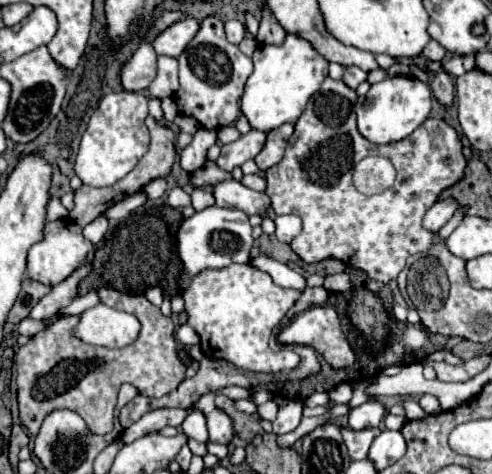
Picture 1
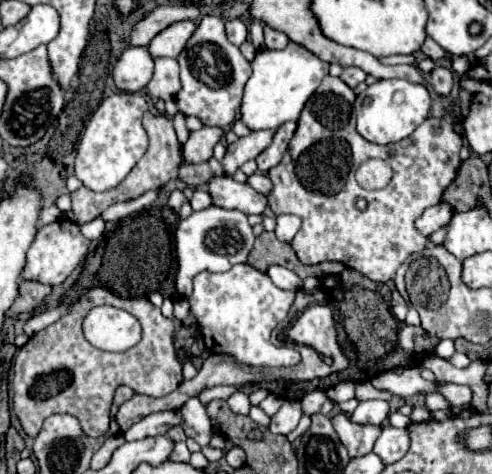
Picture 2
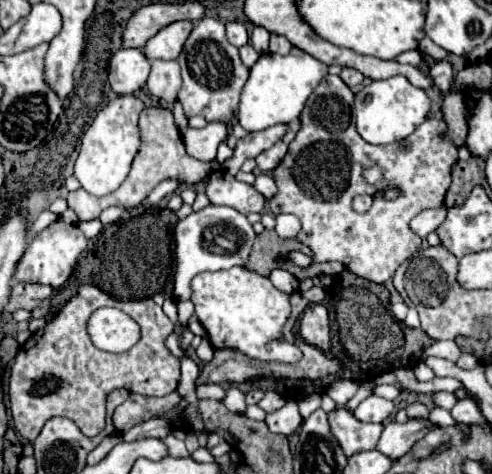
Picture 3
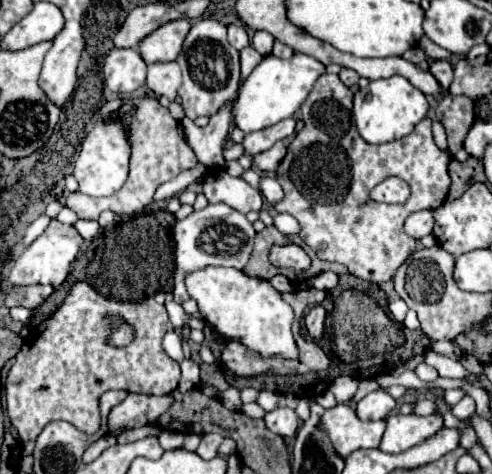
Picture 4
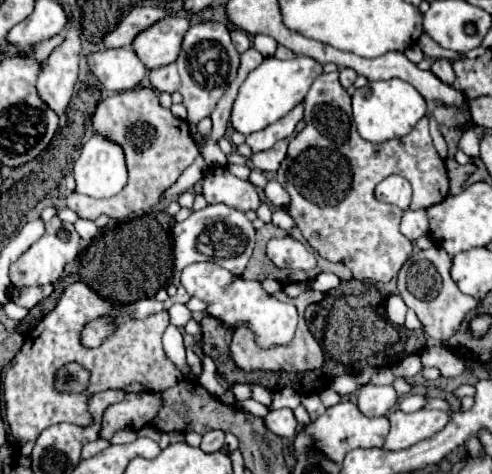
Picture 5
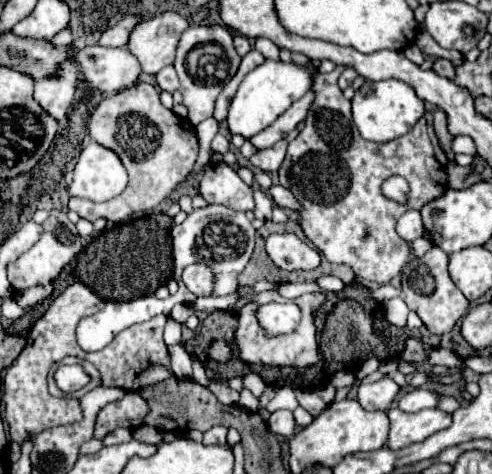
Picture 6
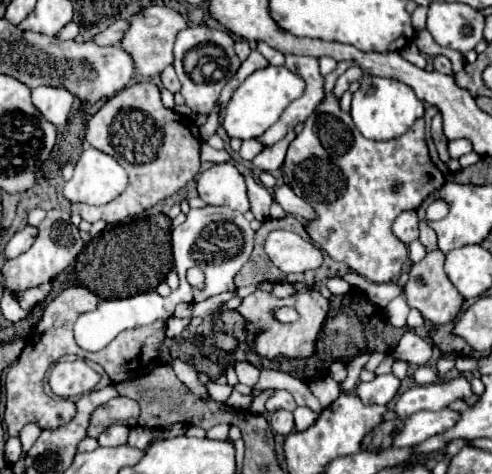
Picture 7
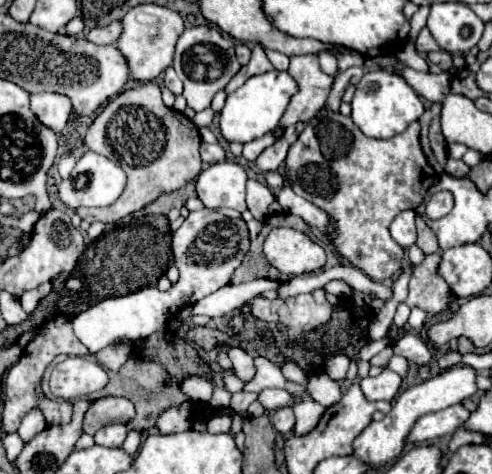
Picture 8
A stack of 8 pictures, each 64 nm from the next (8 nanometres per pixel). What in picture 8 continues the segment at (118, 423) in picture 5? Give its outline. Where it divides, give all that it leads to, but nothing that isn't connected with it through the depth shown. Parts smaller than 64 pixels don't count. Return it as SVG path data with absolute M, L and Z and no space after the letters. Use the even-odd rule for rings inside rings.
M98 398L86 410L82 430L92 436L102 426L108 426L112 422L128 422L132 416L134 416L134 406L130 400L126 400L126 398Z

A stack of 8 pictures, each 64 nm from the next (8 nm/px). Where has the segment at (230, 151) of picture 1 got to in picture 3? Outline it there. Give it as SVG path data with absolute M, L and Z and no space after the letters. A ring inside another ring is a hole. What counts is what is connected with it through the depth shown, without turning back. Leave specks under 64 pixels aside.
M276 124L276 126L260 130L260 132L250 132L242 140L238 140L234 156L224 162L224 168L228 170L228 174L238 174L238 170L246 158L256 158L260 152L264 152L272 144L276 144L288 130L290 130L288 124Z

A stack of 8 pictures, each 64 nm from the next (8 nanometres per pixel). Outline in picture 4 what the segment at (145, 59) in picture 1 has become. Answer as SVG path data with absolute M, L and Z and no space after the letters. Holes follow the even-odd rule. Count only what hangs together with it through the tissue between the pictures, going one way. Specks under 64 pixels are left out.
M112 48L100 68L106 88L116 94L130 94L146 80L146 64L134 48Z

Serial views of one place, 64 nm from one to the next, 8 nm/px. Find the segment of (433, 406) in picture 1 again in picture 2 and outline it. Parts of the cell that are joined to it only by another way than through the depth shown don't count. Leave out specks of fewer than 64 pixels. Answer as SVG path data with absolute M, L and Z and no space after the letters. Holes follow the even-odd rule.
M432 392L426 396L426 406L428 410L448 410L450 408L450 402L440 394L440 392Z

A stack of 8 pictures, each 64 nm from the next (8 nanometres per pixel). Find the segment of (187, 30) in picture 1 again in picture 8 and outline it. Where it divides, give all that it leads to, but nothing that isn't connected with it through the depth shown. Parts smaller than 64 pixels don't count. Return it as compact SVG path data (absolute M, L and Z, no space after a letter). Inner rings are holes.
M140 4L140 6L130 8L120 22L122 22L124 30L118 38L116 48L126 58L130 78L136 82L142 82L142 84L152 82L156 76L160 76L172 64L176 40L184 32L184 22L182 22L180 14L170 8L158 6L158 4Z

